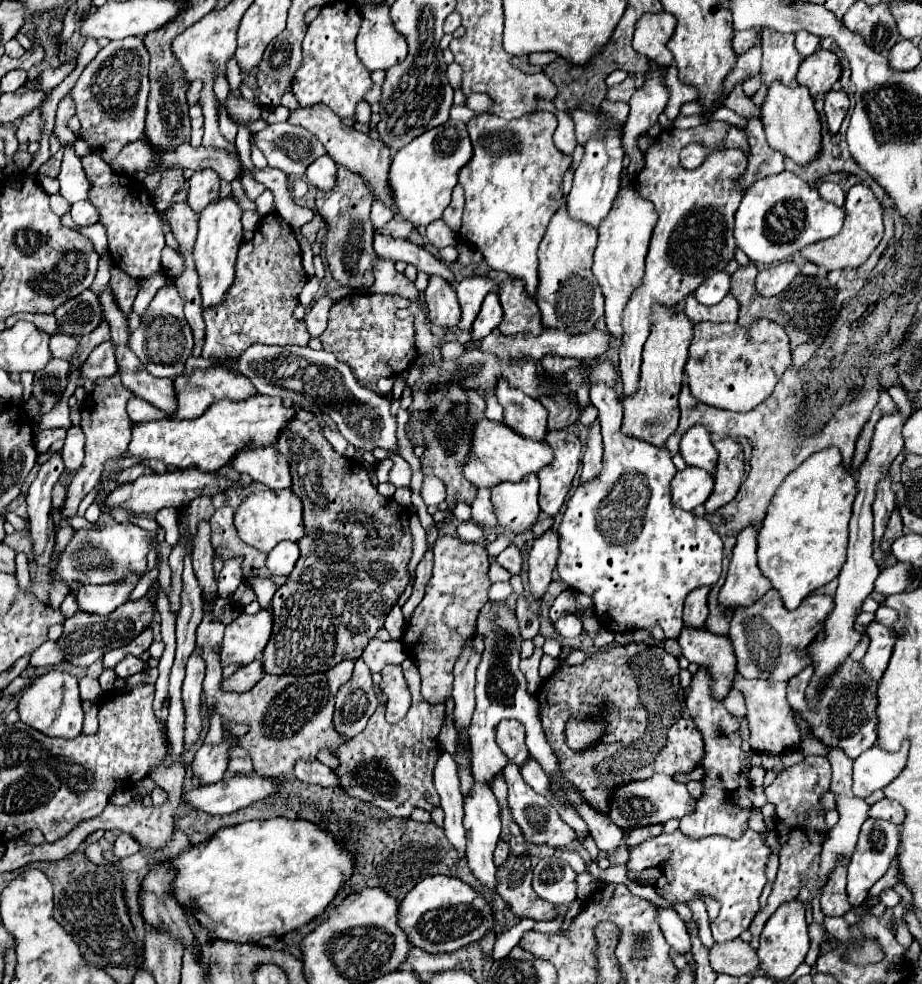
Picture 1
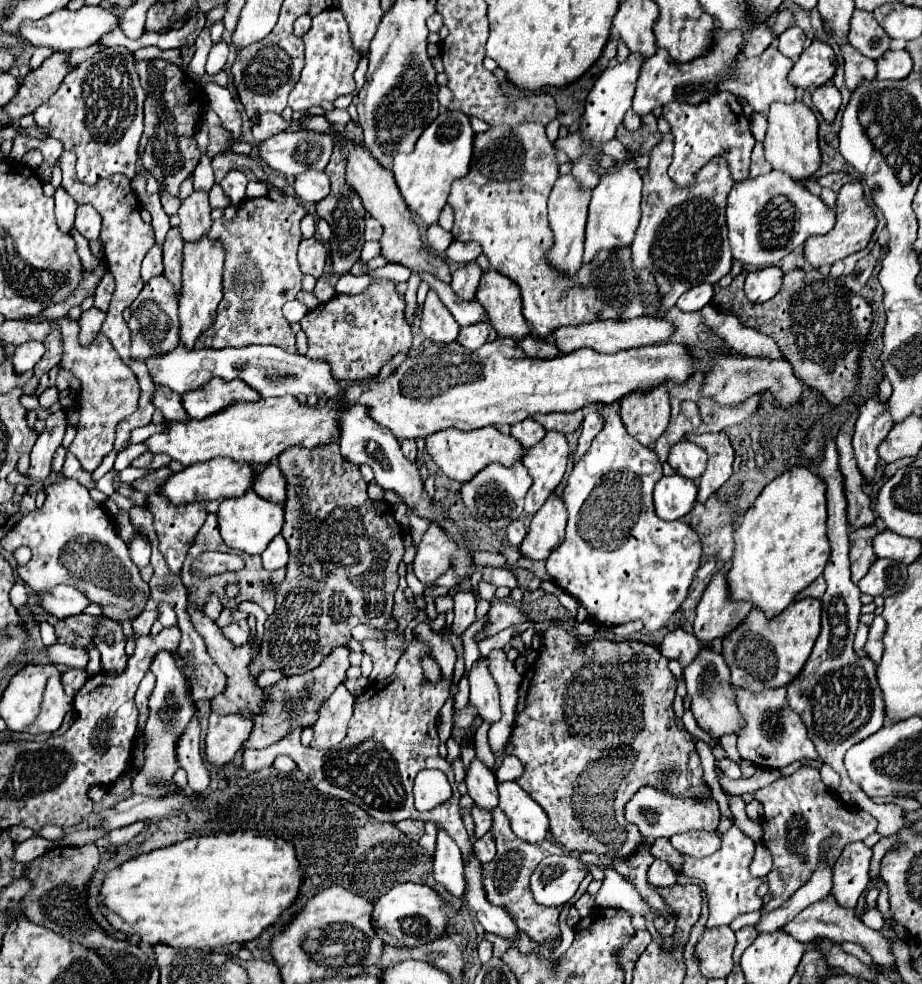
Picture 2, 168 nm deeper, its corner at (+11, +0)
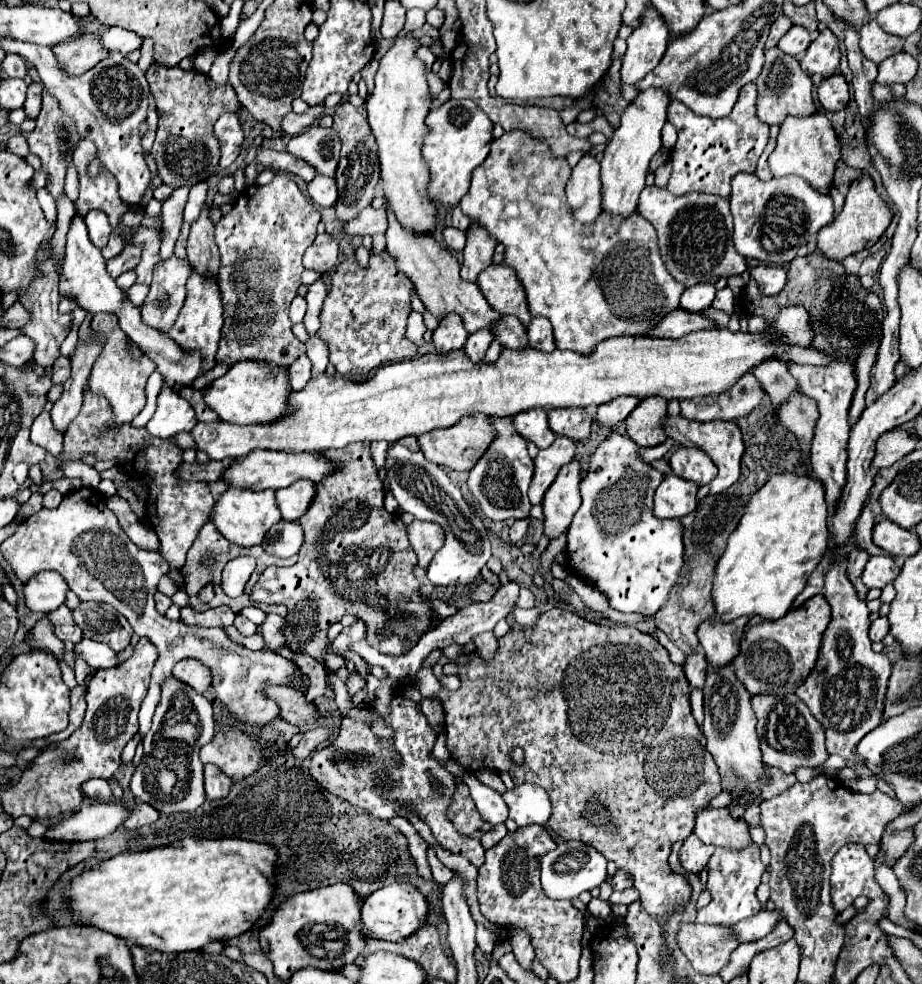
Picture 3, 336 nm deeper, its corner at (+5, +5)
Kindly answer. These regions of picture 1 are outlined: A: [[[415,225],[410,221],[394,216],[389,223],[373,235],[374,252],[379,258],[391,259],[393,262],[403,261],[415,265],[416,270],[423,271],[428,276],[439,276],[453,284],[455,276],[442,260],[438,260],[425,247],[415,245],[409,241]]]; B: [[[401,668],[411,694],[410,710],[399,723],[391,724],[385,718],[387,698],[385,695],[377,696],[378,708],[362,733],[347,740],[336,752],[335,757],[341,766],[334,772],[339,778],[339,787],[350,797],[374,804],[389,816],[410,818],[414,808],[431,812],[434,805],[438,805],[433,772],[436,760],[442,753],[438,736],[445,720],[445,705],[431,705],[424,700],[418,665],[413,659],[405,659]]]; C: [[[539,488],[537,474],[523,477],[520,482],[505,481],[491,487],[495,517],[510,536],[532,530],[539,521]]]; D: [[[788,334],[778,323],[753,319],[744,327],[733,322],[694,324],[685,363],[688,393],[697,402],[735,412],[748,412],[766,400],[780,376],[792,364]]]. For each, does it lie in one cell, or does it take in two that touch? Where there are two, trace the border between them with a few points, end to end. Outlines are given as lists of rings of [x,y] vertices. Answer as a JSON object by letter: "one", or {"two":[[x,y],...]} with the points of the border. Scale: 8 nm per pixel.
{"A":{"two":[[379,230],[390,236],[408,238]]},"B":"one","C":"one","D":"one"}

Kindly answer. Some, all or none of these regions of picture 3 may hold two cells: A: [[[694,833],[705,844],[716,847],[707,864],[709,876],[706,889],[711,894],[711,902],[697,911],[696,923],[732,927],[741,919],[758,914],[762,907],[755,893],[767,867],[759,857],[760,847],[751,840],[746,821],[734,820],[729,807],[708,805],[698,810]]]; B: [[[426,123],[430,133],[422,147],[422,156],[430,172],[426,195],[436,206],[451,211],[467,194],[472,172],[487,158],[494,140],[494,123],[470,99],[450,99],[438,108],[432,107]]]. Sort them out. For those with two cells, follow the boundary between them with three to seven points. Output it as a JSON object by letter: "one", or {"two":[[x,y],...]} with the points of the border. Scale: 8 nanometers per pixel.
{"A":{"two":[[752,842],[740,848],[722,845],[716,847]]},"B":"one"}

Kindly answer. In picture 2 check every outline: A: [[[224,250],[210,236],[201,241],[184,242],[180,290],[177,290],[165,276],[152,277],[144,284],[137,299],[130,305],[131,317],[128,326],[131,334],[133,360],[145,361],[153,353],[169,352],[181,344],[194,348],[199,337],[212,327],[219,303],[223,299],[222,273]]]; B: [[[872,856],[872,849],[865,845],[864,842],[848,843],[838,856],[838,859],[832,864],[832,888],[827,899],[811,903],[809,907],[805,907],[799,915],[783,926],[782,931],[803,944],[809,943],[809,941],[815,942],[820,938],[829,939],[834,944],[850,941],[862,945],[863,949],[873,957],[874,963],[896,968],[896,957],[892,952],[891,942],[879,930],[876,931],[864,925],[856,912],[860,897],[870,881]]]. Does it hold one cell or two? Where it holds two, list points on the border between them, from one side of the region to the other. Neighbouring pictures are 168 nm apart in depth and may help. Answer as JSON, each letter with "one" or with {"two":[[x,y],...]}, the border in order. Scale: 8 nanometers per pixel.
{"A":{"two":[[179,290],[177,294],[177,317],[179,323],[178,340],[180,343]]},"B":{"two":[[830,895],[840,906],[855,910]]}}

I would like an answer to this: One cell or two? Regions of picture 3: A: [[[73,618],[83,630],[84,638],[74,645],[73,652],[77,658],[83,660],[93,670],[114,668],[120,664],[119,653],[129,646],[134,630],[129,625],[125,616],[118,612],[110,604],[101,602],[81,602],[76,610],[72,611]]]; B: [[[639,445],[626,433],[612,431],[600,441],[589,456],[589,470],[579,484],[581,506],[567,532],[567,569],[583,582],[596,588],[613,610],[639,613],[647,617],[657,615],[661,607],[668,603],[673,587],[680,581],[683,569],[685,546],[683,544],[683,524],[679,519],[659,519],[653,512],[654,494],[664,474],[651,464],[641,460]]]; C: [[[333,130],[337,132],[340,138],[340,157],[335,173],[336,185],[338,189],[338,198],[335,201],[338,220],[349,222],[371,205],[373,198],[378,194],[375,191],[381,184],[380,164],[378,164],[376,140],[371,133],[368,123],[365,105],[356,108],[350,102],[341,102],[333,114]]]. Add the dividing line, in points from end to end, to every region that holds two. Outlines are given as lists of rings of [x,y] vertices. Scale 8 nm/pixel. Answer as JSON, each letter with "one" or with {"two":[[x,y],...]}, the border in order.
{"A":{"two":[[84,637],[94,638],[106,643],[118,654]]},"B":"one","C":"one"}

